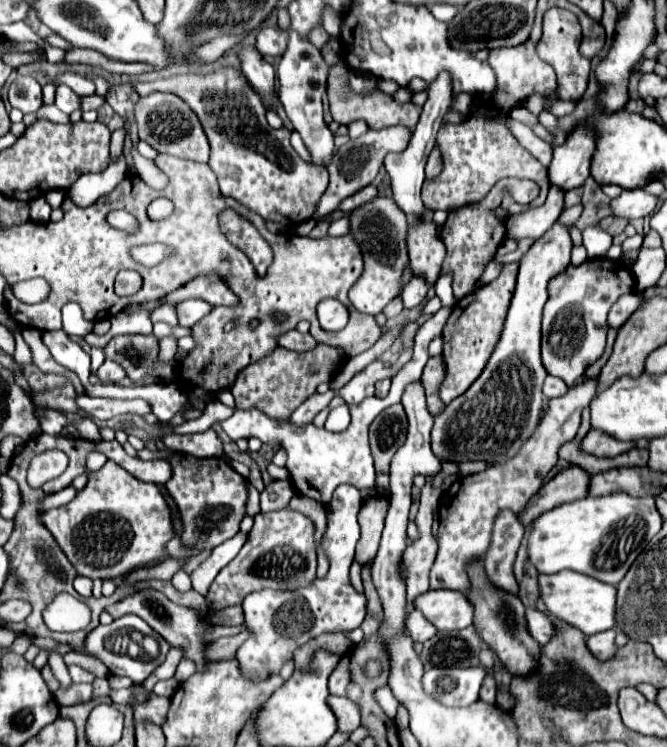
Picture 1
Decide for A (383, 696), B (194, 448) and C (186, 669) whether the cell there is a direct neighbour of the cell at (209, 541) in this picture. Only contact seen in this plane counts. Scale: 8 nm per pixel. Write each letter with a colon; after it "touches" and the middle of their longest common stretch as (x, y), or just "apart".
A: apart
B: touches (194, 456)
C: apart

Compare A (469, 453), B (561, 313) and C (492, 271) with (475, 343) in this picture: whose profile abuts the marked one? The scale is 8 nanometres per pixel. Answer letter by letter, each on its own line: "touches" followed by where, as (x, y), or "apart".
A: touches (498, 339)
B: apart
C: touches (496, 277)

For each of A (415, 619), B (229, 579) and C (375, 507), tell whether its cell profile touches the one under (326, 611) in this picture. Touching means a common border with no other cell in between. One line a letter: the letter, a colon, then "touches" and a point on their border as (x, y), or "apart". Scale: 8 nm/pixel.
A: apart
B: touches (277, 589)
C: touches (359, 530)

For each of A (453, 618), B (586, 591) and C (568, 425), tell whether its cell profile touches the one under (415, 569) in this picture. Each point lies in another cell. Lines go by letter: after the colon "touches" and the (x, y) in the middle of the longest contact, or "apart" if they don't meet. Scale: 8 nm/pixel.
A: touches (417, 596)
B: apart
C: touches (433, 562)

